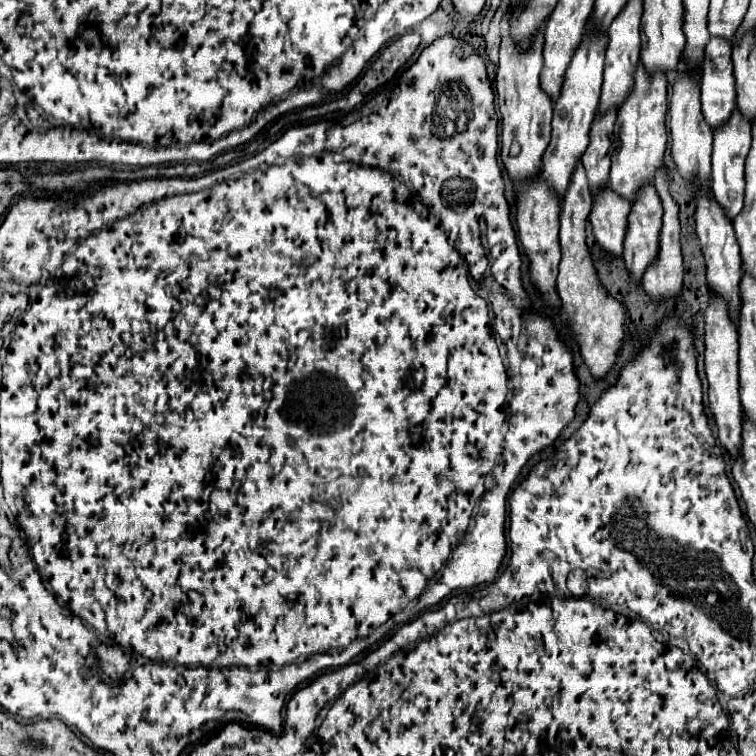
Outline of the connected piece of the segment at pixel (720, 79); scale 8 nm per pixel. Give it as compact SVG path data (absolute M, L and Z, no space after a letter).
M710 37L702 61L702 113L716 129L736 109L736 85L730 59L732 43Z

